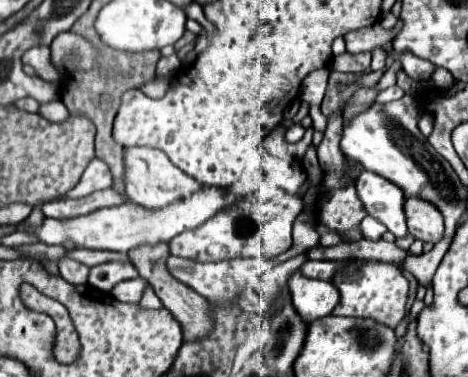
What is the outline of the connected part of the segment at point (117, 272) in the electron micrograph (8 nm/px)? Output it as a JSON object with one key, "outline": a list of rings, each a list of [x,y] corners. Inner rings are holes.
{"outline":[[[106,262],[106,264],[100,264],[100,266],[94,266],[88,274],[88,284],[98,288],[98,290],[104,290],[104,292],[110,292],[118,282],[122,280],[128,280],[128,278],[134,278],[138,276],[136,268],[132,264],[122,264],[122,262]]]}

